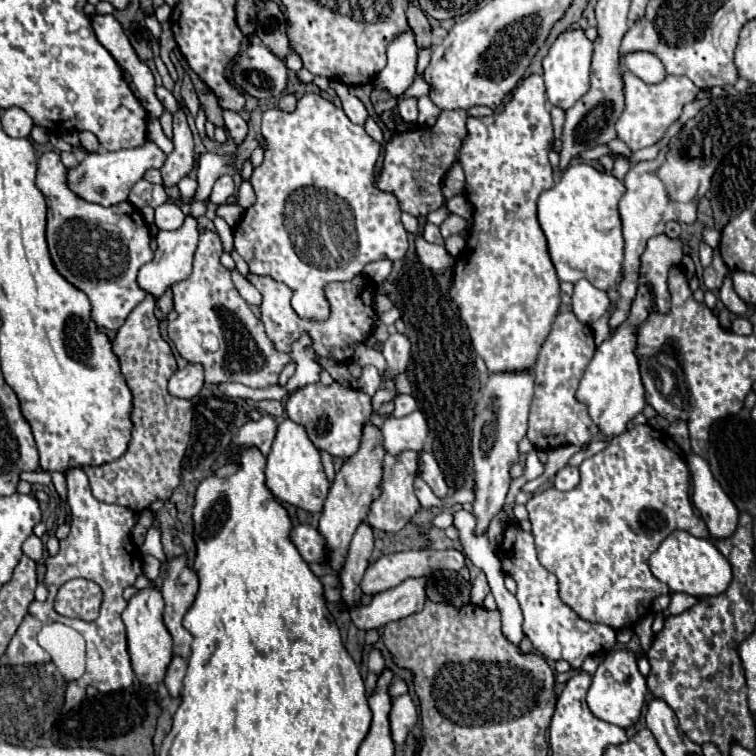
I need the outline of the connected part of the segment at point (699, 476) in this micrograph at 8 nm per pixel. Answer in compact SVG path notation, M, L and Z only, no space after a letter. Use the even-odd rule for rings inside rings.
M694 452L686 454L692 472L694 506L700 510L712 538L728 538L738 524L738 508L716 482L708 462Z

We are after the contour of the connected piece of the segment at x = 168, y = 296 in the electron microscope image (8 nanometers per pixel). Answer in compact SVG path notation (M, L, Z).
M168 290L168 292L166 292L166 294L156 302L156 306L158 306L158 318L164 320L166 314L172 310L172 292Z

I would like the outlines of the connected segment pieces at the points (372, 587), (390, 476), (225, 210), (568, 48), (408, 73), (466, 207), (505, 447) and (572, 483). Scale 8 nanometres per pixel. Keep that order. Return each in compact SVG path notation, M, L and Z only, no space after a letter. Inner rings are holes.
M416 550L416 552L396 552L396 554L388 554L388 556L382 556L378 558L376 562L372 562L368 568L366 568L366 574L360 582L360 590L362 590L362 596L364 594L370 594L374 596L376 592L384 592L388 588L394 588L398 586L400 582L404 582L406 578L418 578L418 576L428 576L430 572L434 570L442 570L442 568L448 568L448 570L462 570L466 566L466 556L460 552L460 550Z
M408 450L408 452L402 452L400 456L390 456L386 454L384 456L384 462L382 462L382 488L380 488L380 496L376 500L372 500L370 508L368 508L368 524L374 528L374 530L382 530L382 532L398 532L402 530L410 520L412 516L420 510L420 502L414 494L414 478L418 474L418 460L416 460L416 452Z
M222 204L222 206L218 206L218 216L222 216L226 220L226 224L232 226L232 228L240 222L242 214L244 214L244 208L238 206L238 204Z
M566 30L564 34L558 36L558 40L552 44L550 52L542 60L546 98L552 106L568 110L588 92L590 58L592 58L592 42L584 36L584 30Z
M412 30L402 32L388 46L388 64L374 78L372 88L388 92L396 98L402 96L416 78L416 56L418 56L418 48Z
M452 196L452 198L448 200L448 210L450 210L450 214L456 214L456 216L460 216L460 218L464 218L464 220L470 220L470 218L472 218L470 204L466 202L464 196Z
M528 370L510 374L488 374L482 386L482 398L476 404L474 432L472 432L472 460L474 460L474 510L476 534L484 534L490 522L502 510L510 488L510 466L518 462L518 442L526 436L528 410L534 392L534 374Z
M564 466L558 474L556 474L556 480L554 480L554 486L558 490L572 490L576 488L580 482L580 470L578 466Z

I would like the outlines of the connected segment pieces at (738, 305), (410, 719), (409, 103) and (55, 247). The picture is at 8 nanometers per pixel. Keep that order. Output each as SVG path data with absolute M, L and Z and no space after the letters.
M730 276L724 280L724 284L722 284L722 288L720 288L718 296L720 296L720 300L724 302L724 306L726 306L730 312L734 312L734 314L738 314L738 316L746 314L748 306L746 306L746 304L744 304L744 300L740 300L740 296L734 292Z
M408 694L396 698L392 702L392 710L390 710L388 718L390 718L390 730L392 730L394 744L404 746L404 740L406 740L410 728L418 722L418 712L416 712L412 698Z
M408 96L408 98L402 98L400 104L398 104L398 112L400 116L406 120L406 122L416 122L418 118L418 106L416 106L416 98L414 96Z
M46 152L40 156L38 160L38 174L36 174L36 186L38 190L44 194L46 198L46 206L54 216L54 230L52 234L48 234L46 242L48 242L48 250L50 250L50 258L54 268L60 272L60 276L64 276L74 288L82 290L88 298L90 298L90 306L92 306L92 320L96 322L98 328L104 330L118 330L124 320L128 318L128 314L144 300L144 292L138 288L136 284L136 274L138 268L146 262L152 260L154 252L150 250L150 228L146 224L146 220L142 218L142 214L138 212L136 206L132 206L130 202L124 204L116 204L116 206L100 206L100 204L88 204L86 200L82 200L80 196L76 196L68 186L66 186L66 168L60 162L60 154L58 152Z

